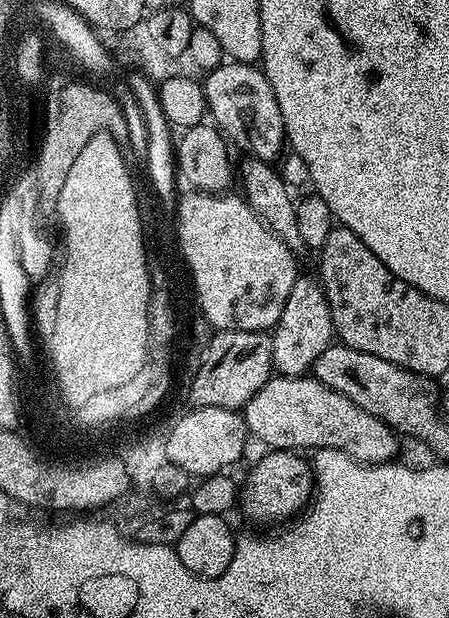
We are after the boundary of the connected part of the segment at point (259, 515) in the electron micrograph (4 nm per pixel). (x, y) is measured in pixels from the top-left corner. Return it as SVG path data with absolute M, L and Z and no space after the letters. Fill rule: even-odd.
M269 450L254 466L239 488L239 512L257 524L282 523L281 516L293 518L310 503L315 491L315 476L304 455L293 450Z

